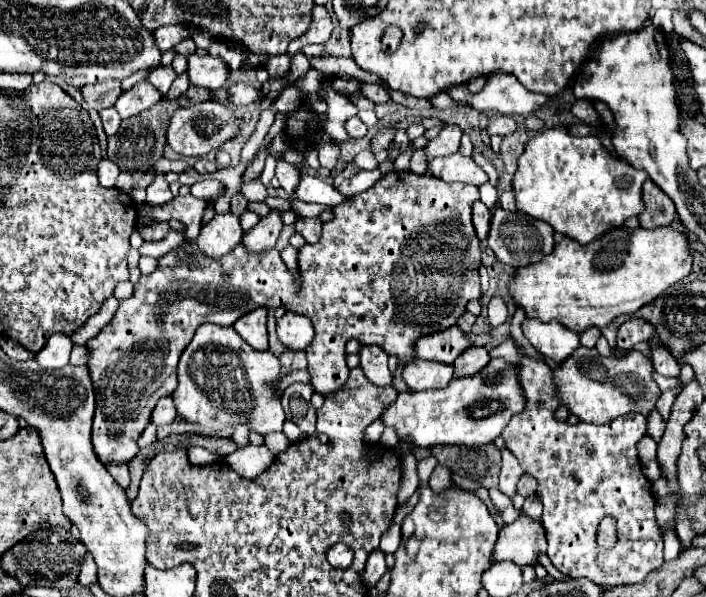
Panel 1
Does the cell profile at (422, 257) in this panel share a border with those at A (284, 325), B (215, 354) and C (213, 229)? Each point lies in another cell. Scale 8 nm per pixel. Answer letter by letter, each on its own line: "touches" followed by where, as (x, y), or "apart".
A: touches (309, 319)
B: touches (187, 345)
C: touches (218, 257)

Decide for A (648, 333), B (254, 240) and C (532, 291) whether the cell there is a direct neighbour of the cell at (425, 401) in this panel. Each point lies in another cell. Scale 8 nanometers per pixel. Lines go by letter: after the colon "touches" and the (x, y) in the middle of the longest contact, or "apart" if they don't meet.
A: apart
B: apart
C: apart

